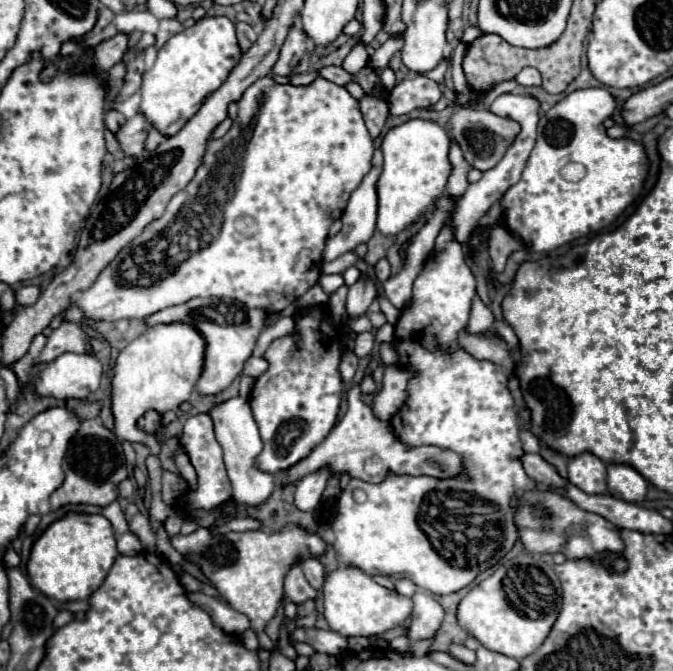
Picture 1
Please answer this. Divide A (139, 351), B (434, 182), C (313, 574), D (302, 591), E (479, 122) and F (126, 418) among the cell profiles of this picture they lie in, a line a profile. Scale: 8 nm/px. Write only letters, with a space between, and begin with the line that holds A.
A F
B
C
D
E

